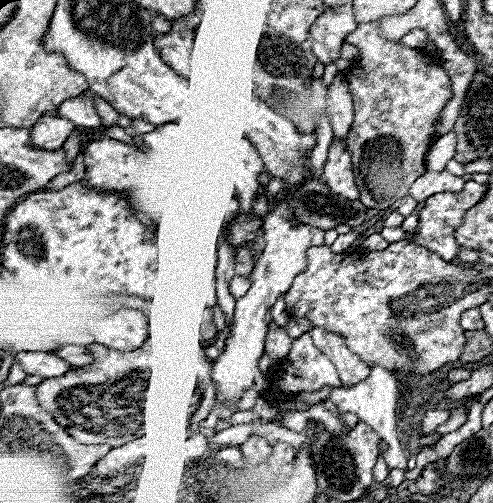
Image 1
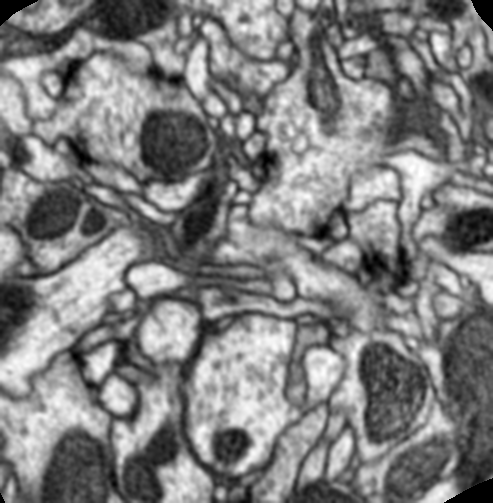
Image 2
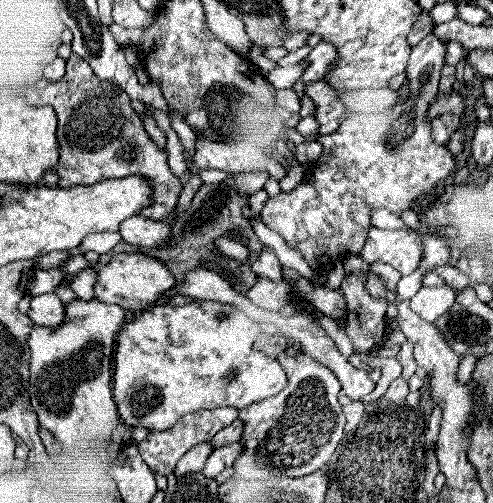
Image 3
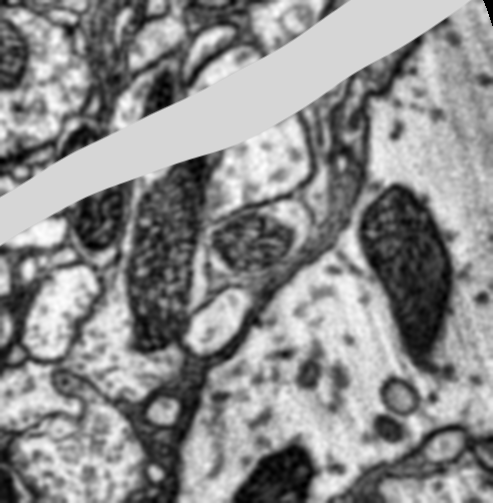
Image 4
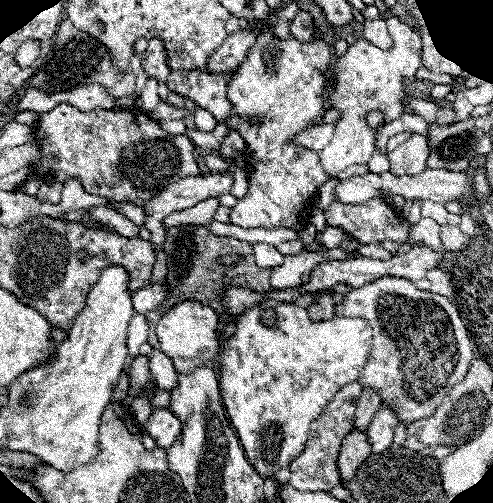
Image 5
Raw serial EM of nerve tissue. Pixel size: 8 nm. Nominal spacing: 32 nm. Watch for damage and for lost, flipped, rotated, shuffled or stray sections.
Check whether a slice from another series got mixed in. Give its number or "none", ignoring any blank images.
4

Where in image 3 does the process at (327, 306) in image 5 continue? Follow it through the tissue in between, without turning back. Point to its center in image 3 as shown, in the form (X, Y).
(272, 346)

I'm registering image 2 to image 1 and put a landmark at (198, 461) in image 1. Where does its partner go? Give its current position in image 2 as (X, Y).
(448, 360)

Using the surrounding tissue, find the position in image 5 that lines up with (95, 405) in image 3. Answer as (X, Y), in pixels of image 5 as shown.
(240, 479)

